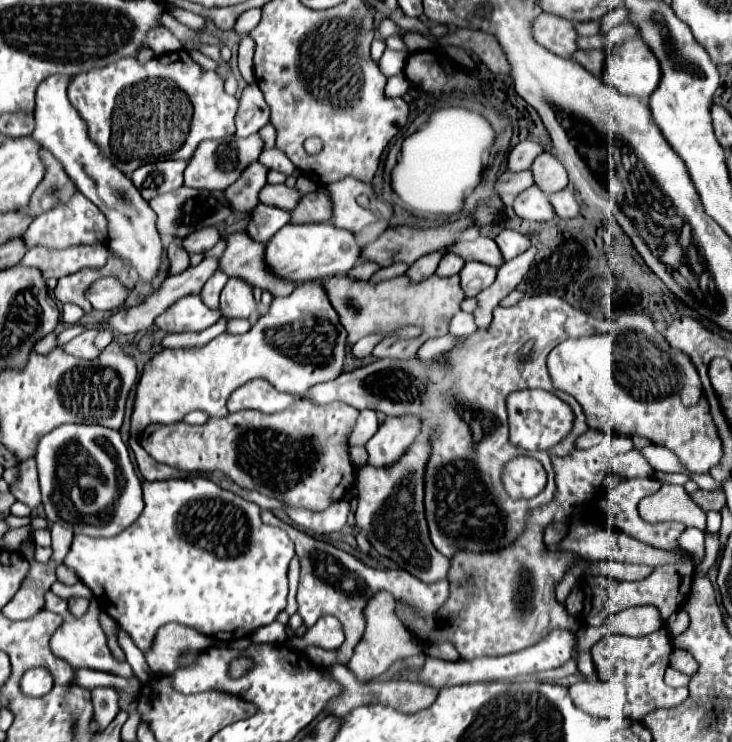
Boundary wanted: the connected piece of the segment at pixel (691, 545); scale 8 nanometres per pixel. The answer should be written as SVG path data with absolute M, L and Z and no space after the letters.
M686 528L680 534L680 546L690 550L696 558L704 556L704 532L698 528Z

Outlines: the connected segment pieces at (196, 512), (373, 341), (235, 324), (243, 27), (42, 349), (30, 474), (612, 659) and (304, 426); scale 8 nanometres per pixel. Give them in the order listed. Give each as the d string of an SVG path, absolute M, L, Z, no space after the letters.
M194 478L194 480L164 480L164 481L143 481L142 482L144 509L140 518L132 524L132 528L126 528L124 532L120 532L118 536L114 538L90 538L90 536L80 536L76 534L74 540L72 540L72 546L70 546L70 552L66 554L66 566L76 570L78 578L92 590L94 598L98 600L100 604L100 610L106 612L110 618L116 620L116 624L120 624L122 630L126 630L130 634L130 638L134 640L134 644L140 648L140 650L146 650L150 648L154 636L156 636L156 630L166 624L166 622L178 622L178 624L184 624L184 626L190 626L210 638L216 638L216 640L238 640L238 638L244 638L248 634L252 634L256 628L260 626L266 626L270 622L276 620L276 616L286 608L286 596L288 596L288 578L286 578L286 572L288 572L288 564L294 556L294 544L292 540L288 538L288 534L280 528L274 528L274 526L266 526L262 520L260 520L260 508L256 508L256 504L228 492L228 490L222 490L220 486L216 486L212 480L208 478Z
M366 336L362 340L358 340L354 346L352 346L352 354L356 358L366 358L372 354L372 348L380 342L380 336Z
M230 320L228 324L226 324L226 332L228 334L244 334L244 332L248 332L250 330L250 322L248 320Z
M260 8L246 10L244 14L238 16L238 20L236 20L236 24L234 24L234 32L240 34L240 36L246 36L258 22L260 22Z
M61 320L57 329L45 336L42 340L39 340L34 345L34 352L38 354L48 354L56 348L56 339L59 332L66 328L67 325Z
M28 458L18 464L20 466L20 478L16 484L10 486L10 492L16 500L28 504L30 508L36 508L40 504L40 488L38 488L38 472L36 472L36 460Z
M666 628L642 638L606 636L594 644L590 652L600 680L616 680L626 684L624 714L632 720L642 720L654 708L672 708L688 698L688 688L670 688L664 684L664 670L668 668L668 658L672 654L672 642Z
M296 400L282 412L264 414L260 410L240 410L224 418L210 418L206 424L192 426L186 422L174 424L150 424L140 434L140 446L158 462L186 472L214 472L220 470L230 476L238 486L246 490L256 490L260 494L278 498L292 508L306 510L326 510L332 502L338 502L354 484L354 468L346 452L346 438L350 436L358 410L344 404L312 404L310 400Z

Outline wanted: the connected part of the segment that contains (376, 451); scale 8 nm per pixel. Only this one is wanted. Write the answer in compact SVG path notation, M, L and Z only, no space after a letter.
M414 416L386 418L386 422L366 444L368 464L374 468L392 466L396 460L400 460L400 456L404 456L418 434L420 420L416 420Z

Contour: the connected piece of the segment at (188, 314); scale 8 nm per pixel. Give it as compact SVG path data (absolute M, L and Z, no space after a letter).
M184 296L176 304L172 304L166 312L162 312L154 324L166 334L180 332L200 332L218 322L220 310L210 310L204 306L200 296Z

